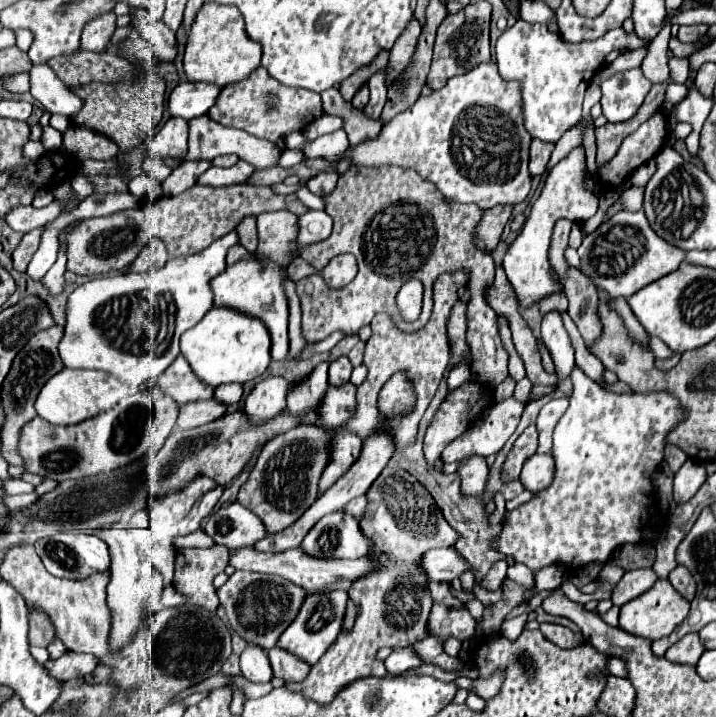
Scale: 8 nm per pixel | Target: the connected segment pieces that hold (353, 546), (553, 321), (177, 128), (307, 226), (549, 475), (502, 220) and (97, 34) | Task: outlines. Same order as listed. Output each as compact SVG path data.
M343 511L317 521L301 543L301 549L317 559L357 559L373 547L373 541L361 533L359 523Z
M549 311L541 321L541 339L545 347L551 353L551 359L555 363L555 375L559 379L567 377L575 365L573 357L573 345L569 341L569 335L561 323L561 315L557 311Z
M171 117L149 141L149 153L155 157L181 159L187 153L187 121Z
M307 211L305 215L299 217L299 251L307 243L317 243L329 237L333 227L331 217L325 211Z
M535 453L523 465L521 483L531 493L539 493L539 491L547 489L553 483L553 473L555 473L555 461L553 461L553 457L551 455L539 455L539 453Z
M497 205L483 213L481 221L477 223L477 229L473 231L473 243L479 249L491 253L497 247L503 235L503 227L511 217L511 209L511 205Z
M101 13L93 21L87 21L81 33L81 47L87 51L103 51L115 31L115 13Z

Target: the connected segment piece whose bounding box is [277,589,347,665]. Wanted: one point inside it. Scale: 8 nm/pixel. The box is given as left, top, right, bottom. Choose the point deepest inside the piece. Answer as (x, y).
(318, 624)

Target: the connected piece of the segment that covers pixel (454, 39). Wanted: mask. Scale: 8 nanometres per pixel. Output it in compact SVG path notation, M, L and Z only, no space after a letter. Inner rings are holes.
M477 1L469 3L455 15L447 15L437 29L433 63L427 75L427 85L431 89L441 89L451 77L463 75L469 69L477 67L481 61L489 61L489 21L491 21L491 3Z

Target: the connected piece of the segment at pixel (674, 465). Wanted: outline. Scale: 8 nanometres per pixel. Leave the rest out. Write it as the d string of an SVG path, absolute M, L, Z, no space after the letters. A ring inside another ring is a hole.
M665 445L663 455L665 455L665 461L669 463L669 467L673 469L673 473L677 473L688 459L687 455L675 445Z

